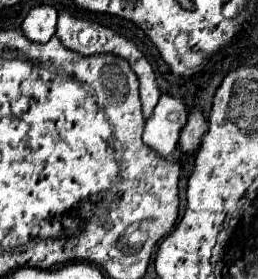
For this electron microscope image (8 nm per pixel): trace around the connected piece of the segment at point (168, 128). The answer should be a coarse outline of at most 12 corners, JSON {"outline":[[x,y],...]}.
{"outline":[[162,95],[142,141],[166,159],[176,149],[184,103]]}

